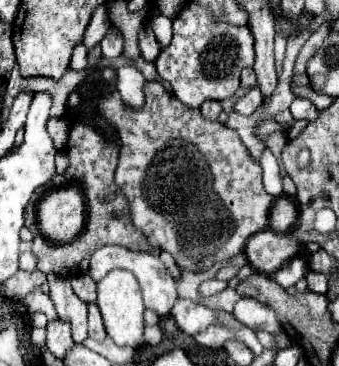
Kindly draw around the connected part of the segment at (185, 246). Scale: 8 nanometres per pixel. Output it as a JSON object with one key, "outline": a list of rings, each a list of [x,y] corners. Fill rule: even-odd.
{"outline":[[[146,82],[144,92],[146,104],[142,110],[124,108],[118,92],[112,92],[100,102],[100,114],[116,126],[122,140],[116,184],[130,202],[134,226],[144,232],[150,244],[170,252],[182,270],[200,272],[230,260],[246,246],[246,240],[252,234],[268,226],[274,198],[264,190],[260,164],[250,158],[236,130],[206,120],[196,108],[186,108],[158,82]]]}

